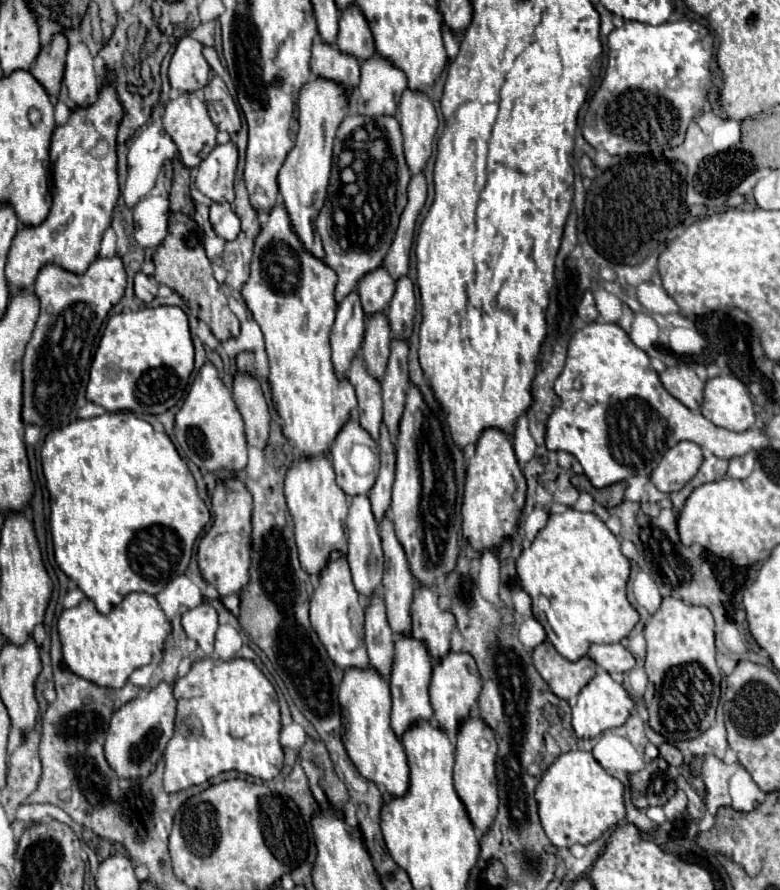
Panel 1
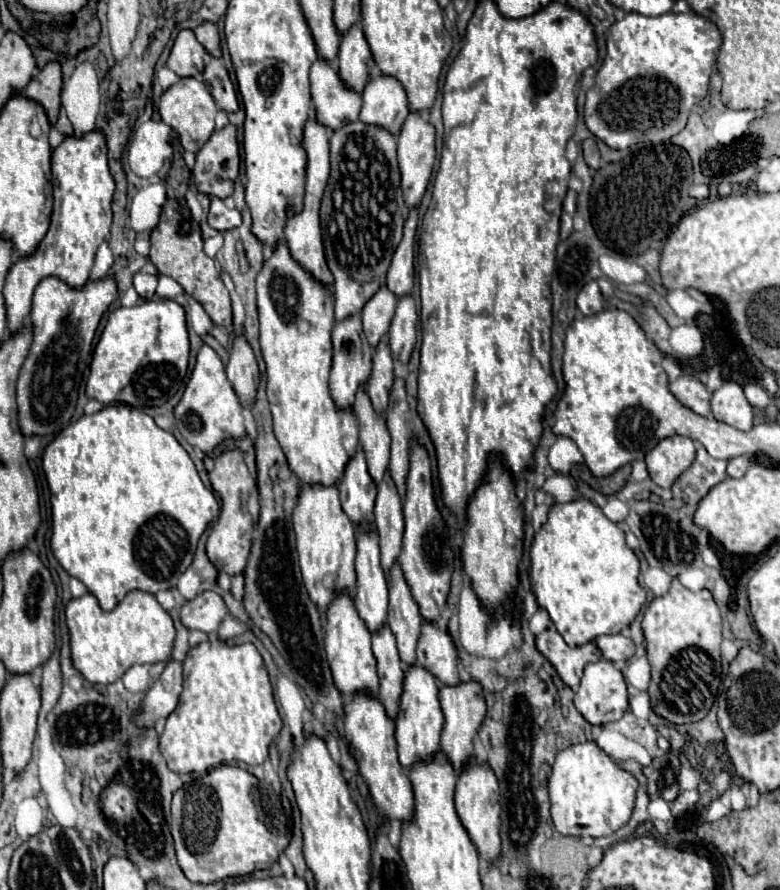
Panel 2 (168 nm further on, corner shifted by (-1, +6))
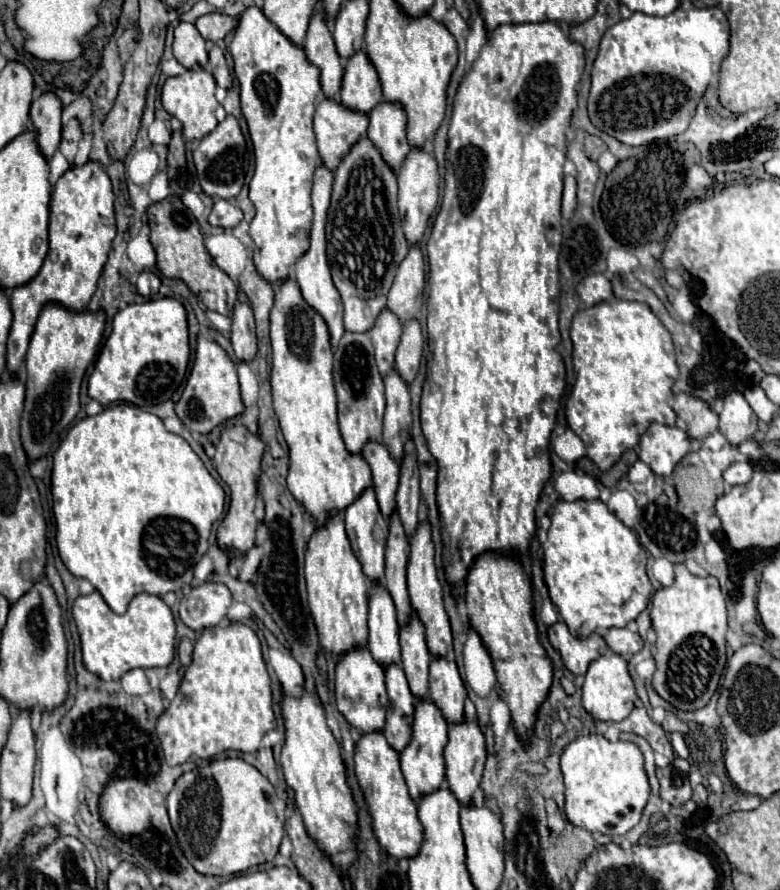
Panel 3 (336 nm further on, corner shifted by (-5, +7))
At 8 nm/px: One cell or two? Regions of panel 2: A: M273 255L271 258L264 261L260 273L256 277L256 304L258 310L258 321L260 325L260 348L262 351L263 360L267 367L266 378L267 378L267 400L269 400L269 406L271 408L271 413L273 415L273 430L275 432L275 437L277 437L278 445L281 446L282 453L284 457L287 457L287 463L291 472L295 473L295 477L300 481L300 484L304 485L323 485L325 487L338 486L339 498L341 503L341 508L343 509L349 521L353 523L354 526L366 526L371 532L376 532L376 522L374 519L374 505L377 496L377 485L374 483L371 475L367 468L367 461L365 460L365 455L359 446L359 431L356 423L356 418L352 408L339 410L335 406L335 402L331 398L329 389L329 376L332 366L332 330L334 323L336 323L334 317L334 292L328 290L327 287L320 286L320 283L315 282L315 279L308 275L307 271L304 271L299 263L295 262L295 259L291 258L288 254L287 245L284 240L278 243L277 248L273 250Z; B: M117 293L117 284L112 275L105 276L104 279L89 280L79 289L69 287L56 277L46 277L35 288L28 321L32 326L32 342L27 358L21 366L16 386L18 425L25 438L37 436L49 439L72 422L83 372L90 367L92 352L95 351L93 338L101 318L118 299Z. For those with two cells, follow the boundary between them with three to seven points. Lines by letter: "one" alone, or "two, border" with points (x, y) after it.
A: two, border (359, 449), (346, 463), (338, 480), (338, 485)
B: one

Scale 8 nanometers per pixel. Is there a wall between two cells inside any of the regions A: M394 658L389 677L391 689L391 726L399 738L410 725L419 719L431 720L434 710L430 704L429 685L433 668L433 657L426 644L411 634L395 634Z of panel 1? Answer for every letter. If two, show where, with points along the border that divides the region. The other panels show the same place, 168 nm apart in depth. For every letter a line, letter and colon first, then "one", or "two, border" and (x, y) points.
A: one

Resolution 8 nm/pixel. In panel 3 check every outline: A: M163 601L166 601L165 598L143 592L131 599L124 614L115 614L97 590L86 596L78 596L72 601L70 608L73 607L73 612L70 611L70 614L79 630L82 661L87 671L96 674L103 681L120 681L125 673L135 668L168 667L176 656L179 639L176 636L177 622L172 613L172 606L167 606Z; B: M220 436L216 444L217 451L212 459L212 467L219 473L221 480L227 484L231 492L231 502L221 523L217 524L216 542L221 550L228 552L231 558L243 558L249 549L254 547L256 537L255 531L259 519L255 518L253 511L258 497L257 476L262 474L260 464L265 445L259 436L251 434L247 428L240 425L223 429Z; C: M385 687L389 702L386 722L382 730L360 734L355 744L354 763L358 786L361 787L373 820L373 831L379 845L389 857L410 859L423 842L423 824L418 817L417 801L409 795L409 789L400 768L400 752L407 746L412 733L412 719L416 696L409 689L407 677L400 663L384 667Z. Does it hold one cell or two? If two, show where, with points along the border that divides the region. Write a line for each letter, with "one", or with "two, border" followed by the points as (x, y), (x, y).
A: one
B: one
C: two, border (383, 729), (386, 741), (399, 752)

